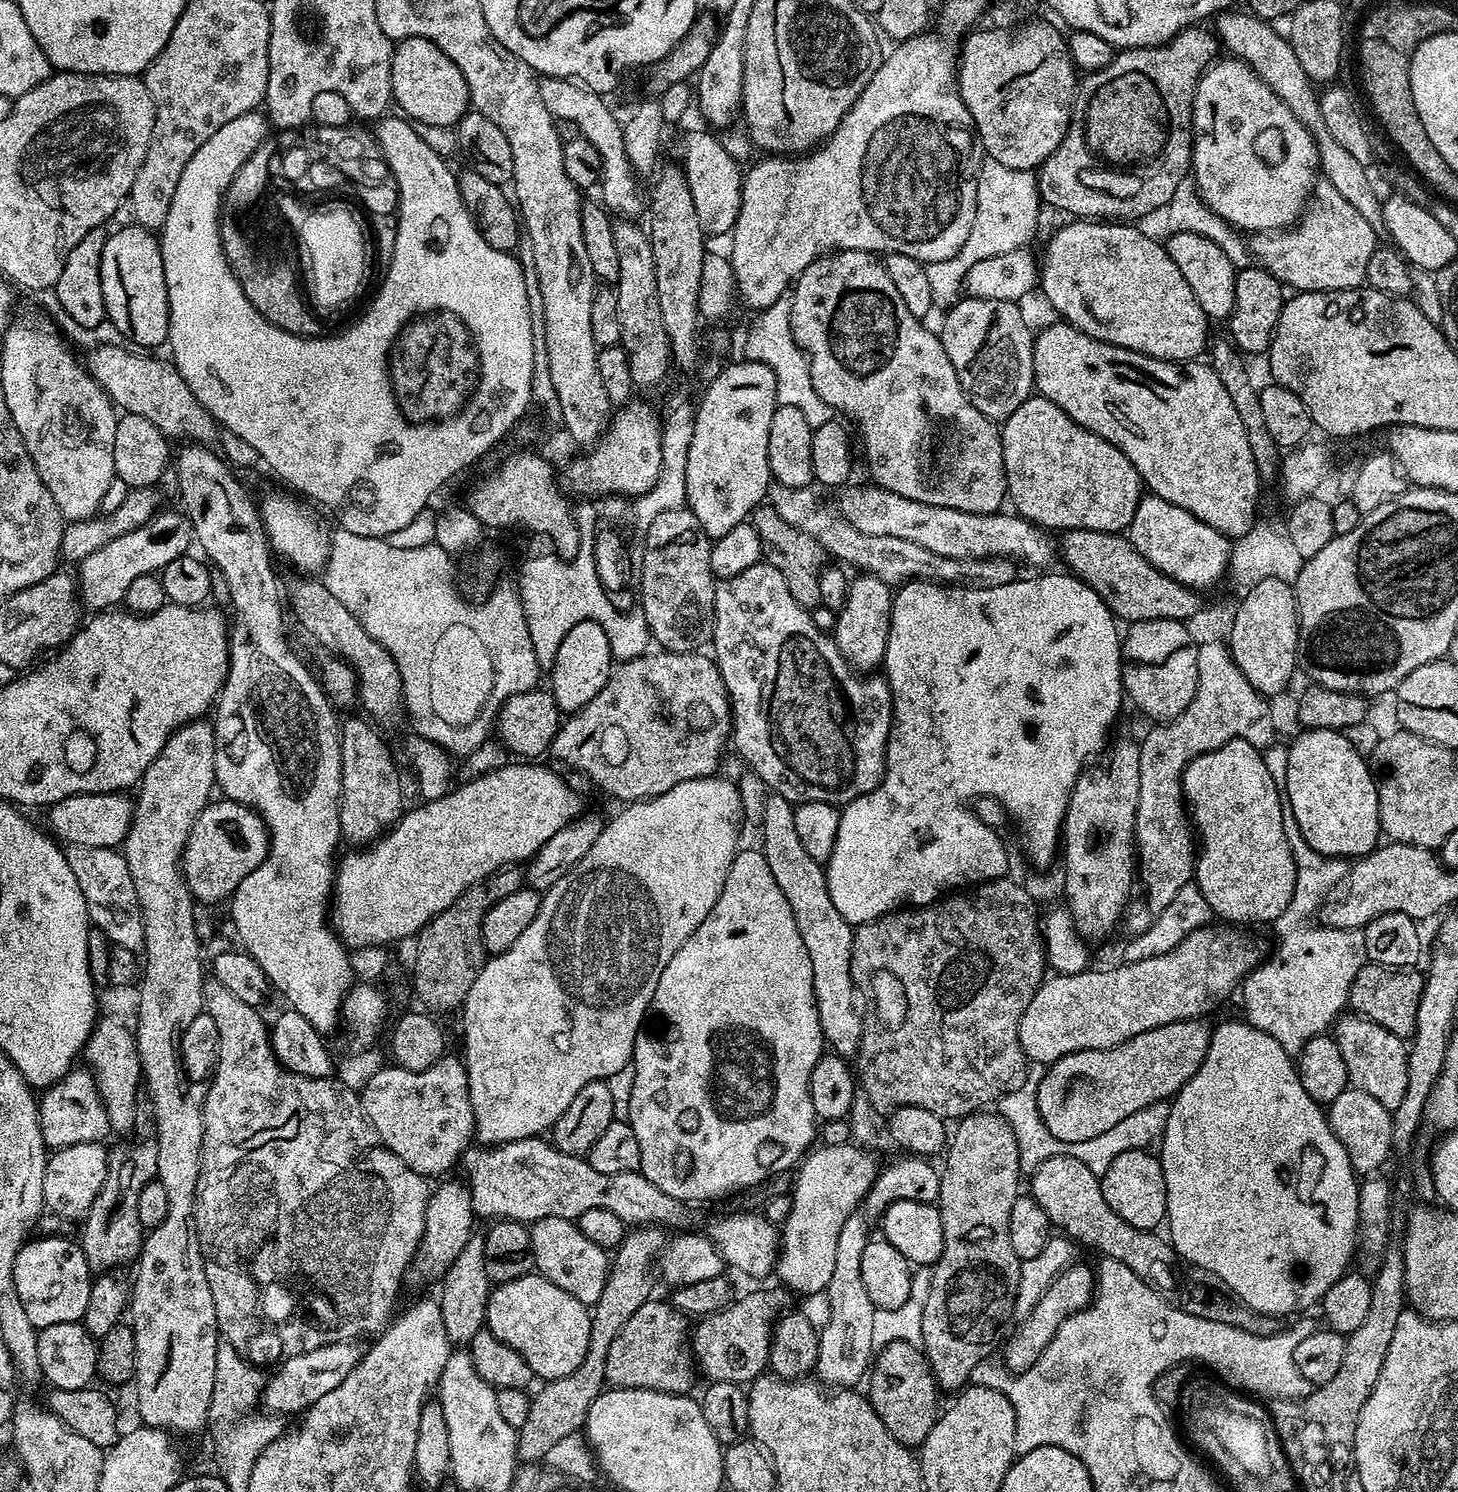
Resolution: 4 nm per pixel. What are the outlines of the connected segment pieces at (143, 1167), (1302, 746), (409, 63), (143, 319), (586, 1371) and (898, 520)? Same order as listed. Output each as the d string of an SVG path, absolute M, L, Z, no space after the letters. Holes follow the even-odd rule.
M155 1139L128 1140L125 1144L108 1148L106 1182L102 1182L98 1198L94 1198L88 1215L82 1221L84 1233L78 1236L79 1246L86 1254L89 1268L104 1274L107 1268L116 1268L119 1264L131 1265L139 1257L146 1230L142 1222L138 1222L138 1194L142 1194L142 1186L156 1179L157 1170L158 1150Z
M1309 728L1299 733L1296 741L1288 744L1286 762L1286 790L1283 795L1294 806L1294 822L1302 830L1302 838L1323 856L1359 858L1374 851L1381 843L1380 811L1376 777L1369 761L1350 746L1343 731L1335 728Z
M406 38L399 41L392 49L392 99L408 100L399 108L405 117L413 121L419 116L428 116L431 120L449 120L452 124L452 116L461 120L469 111L470 101L466 78L462 78L462 70L434 46L426 38ZM436 108L444 112L444 116L436 116Z
M129 223L129 228L120 228L109 235L106 246L102 250L102 298L106 302L106 316L113 328L120 331L125 341L133 340L140 350L156 350L168 339L168 291L166 290L166 274L162 266L160 241L155 231L141 228L139 224Z
M657 1225L635 1227L615 1249L609 1265L607 1285L603 1287L602 1294L591 1311L590 1346L586 1346L586 1358L582 1358L574 1374L566 1374L566 1378L554 1378L541 1383L541 1388L534 1392L526 1426L518 1429L516 1438L516 1454L521 1461L543 1461L550 1446L566 1438L566 1434L579 1432L587 1425L590 1406L594 1406L594 1402L606 1388L606 1354L610 1354L614 1338L618 1338L622 1326L630 1322L634 1312L651 1299L650 1260L654 1260L668 1242L668 1236L663 1232L665 1231Z
M875 484L862 488L843 489L838 508L860 533L876 537L903 538L917 542L942 557L958 560L982 560L984 557L1007 557L1024 564L1048 564L1054 556L1054 540L1040 525L1025 520L1019 514L985 514L963 512L944 506L930 506L915 502L894 491L887 491Z

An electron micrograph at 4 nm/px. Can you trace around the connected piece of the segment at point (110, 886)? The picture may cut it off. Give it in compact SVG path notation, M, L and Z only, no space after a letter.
M67 845L66 855L78 888L86 898L89 921L98 927L115 947L141 953L144 949L145 927L142 926L140 904L134 890L133 878L123 853L117 849Z

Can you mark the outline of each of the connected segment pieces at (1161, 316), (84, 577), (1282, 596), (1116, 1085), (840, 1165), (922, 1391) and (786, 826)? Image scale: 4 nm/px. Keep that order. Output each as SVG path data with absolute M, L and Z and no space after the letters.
M1072 222L1065 228L1060 228L1048 240L1048 249L1042 252L1042 263L1038 268L1038 288L1048 295L1048 304L1057 312L1057 317L1071 322L1075 328L1080 329L1088 336L1100 341L1102 344L1115 344L1131 352L1143 352L1146 356L1153 356L1156 360L1175 360L1177 362L1192 362L1197 359L1200 351L1207 349L1210 344L1208 327L1210 321L1208 315L1201 312L1198 306L1198 298L1192 296L1190 286L1182 278L1182 270L1174 266L1174 258L1168 256L1167 247L1162 246L1156 240L1151 240L1144 232L1135 232L1128 222Z
M161 510L147 520L138 530L130 530L130 534L122 534L102 550L94 550L84 560L79 561L80 576L78 572L78 600L81 605L89 608L89 613L99 614L113 606L119 605L124 599L126 590L130 590L130 582L134 578L151 576L159 573L174 558L185 555L189 551L188 543L191 545L194 533L188 517L183 511L167 512Z
M1262 578L1253 583L1248 593L1236 604L1232 618L1232 632L1227 643L1234 662L1252 686L1265 696L1273 698L1292 680L1298 668L1300 654L1300 619L1296 605L1296 590L1281 578Z
M1204 1018L1179 1020L1176 1024L1146 1030L1113 1048L1071 1052L1053 1060L1047 1065L1041 1084L1038 1086L1037 1106L1041 1121L1046 1124L1047 1130L1050 1130L1054 1138L1060 1139L1067 1146L1096 1138L1098 1134L1106 1133L1112 1126L1122 1122L1135 1111L1142 1110L1143 1107L1159 1100L1175 1097L1184 1084L1190 1082L1190 1078L1194 1078L1198 1066L1202 1066L1206 1058L1213 1029L1213 1025L1207 1024L1206 1021L1207 1019Z
M849 1142L842 1146L824 1144L818 1148L809 1151L795 1169L794 1183L790 1191L790 1218L786 1218L778 1236L778 1259L774 1269L775 1275L780 1275L779 1283L783 1287L796 1294L801 1292L804 1296L812 1296L815 1292L823 1293L827 1289L830 1273L834 1270L834 1253L838 1247L838 1234L842 1231L842 1222L846 1222L849 1214L861 1207L878 1173L875 1158L868 1150L855 1143Z
M905 1340L890 1342L875 1353L867 1384L867 1398L894 1439L910 1449L923 1444L926 1434L930 1434L938 1419L938 1385L936 1377L932 1374L932 1366L923 1351Z
M772 794L764 801L764 826L762 829L762 851L766 862L770 862L770 870L774 873L774 878L778 882L778 887L782 889L782 894L786 894L786 902L790 902L790 910L794 914L794 922L802 934L802 942L806 946L806 954L810 954L810 962L814 970L814 994L816 995L816 1005L818 1006L818 1018L824 1031L824 1038L827 1047L837 1056L852 1058L860 1051L862 1037L866 1031L865 1025L860 1025L860 1016L856 1013L856 992L852 989L854 977L850 970L850 958L852 957L852 933L853 925L838 914L834 902L830 899L828 889L828 878L822 864L816 861L806 852L802 846L802 841L798 838L795 826L795 812L791 800Z

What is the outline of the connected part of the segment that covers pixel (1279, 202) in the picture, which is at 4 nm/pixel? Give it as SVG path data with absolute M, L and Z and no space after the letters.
M1235 58L1217 59L1201 76L1192 103L1192 166L1200 197L1236 230L1255 234L1288 230L1299 221L1318 179L1316 141L1308 128L1258 78L1248 64Z

